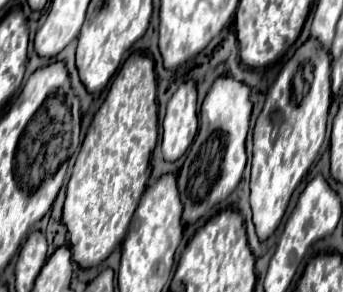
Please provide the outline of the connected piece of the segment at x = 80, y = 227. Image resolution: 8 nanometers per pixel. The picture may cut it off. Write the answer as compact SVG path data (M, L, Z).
M133 53L115 75L107 99L103 101L101 109L93 117L93 123L87 131L81 153L73 167L73 175L67 185L67 197L65 197L61 221L67 227L71 255L81 269L97 267L99 263L103 263L113 253L113 249L121 245L125 239L131 217L137 209L137 203L151 175L149 163L157 143L157 101L155 99L157 99L157 81L155 81L153 61L149 57Z

